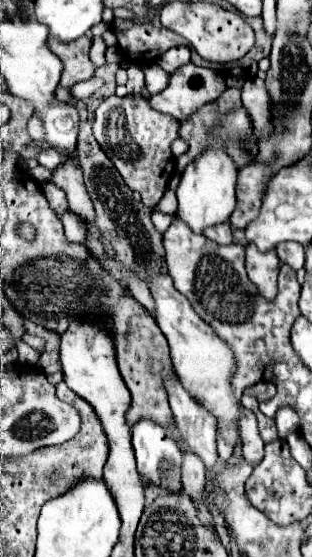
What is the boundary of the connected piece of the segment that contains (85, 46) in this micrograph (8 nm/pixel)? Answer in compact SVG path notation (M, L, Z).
M83 35L81 39L69 41L69 43L65 43L57 37L51 37L49 47L63 61L63 75L61 75L61 85L63 87L71 89L75 83L87 81L87 79L93 77L95 67L89 59L91 39L87 35Z

